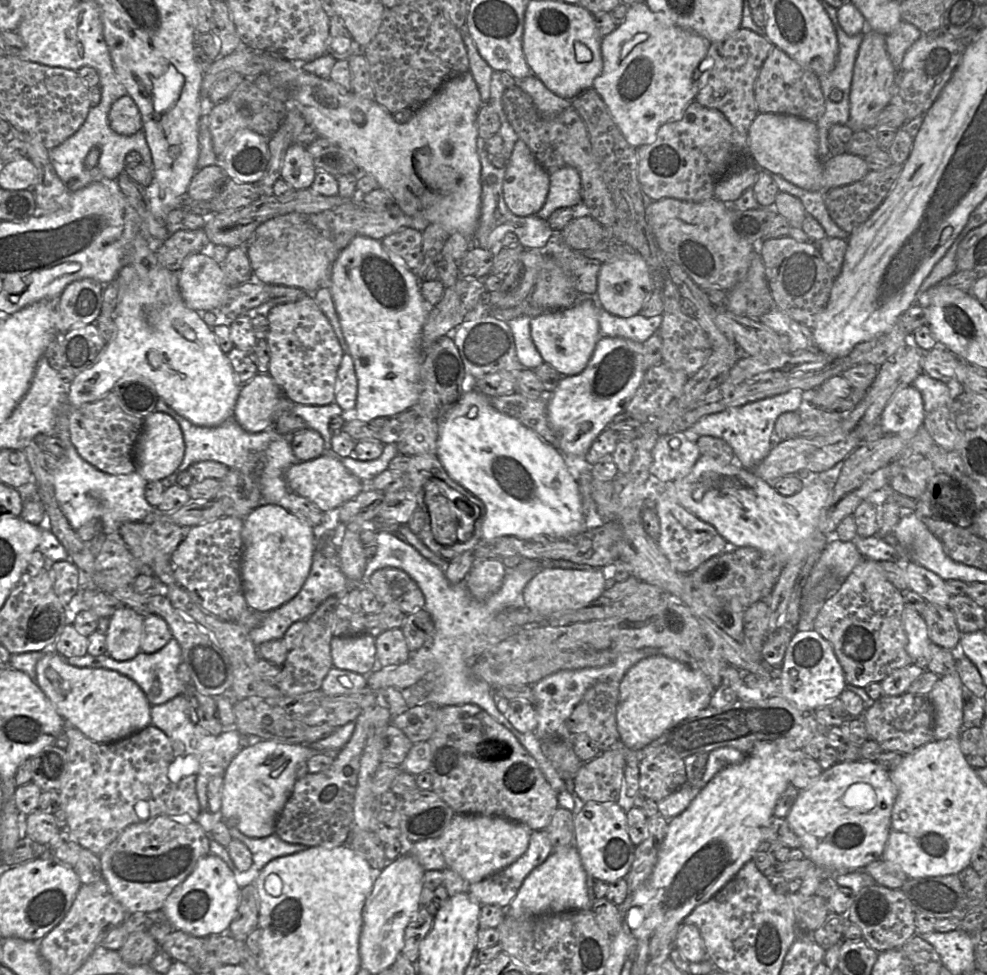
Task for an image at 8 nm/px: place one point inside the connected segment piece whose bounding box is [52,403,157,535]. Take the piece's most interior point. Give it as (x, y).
(84, 493)

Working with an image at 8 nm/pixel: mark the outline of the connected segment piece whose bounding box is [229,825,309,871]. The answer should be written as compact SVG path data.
M229 825L230 834L233 839L244 843L252 853L253 864L257 870L261 870L271 860L301 852L309 846L291 844L283 841L275 833L264 838L250 838L242 834L235 826Z

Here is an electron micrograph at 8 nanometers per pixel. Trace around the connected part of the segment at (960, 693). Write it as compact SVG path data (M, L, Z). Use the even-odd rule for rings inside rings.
M956 670L941 676L935 683L929 694L935 717L933 740L960 738L966 693Z

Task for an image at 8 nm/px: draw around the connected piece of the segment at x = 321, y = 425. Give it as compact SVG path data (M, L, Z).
M335 402L324 406L295 404L293 412L304 419L309 428L321 434L324 439L324 450L331 450L331 440L334 433L330 428L330 421L332 418L342 415L343 410L339 405Z

